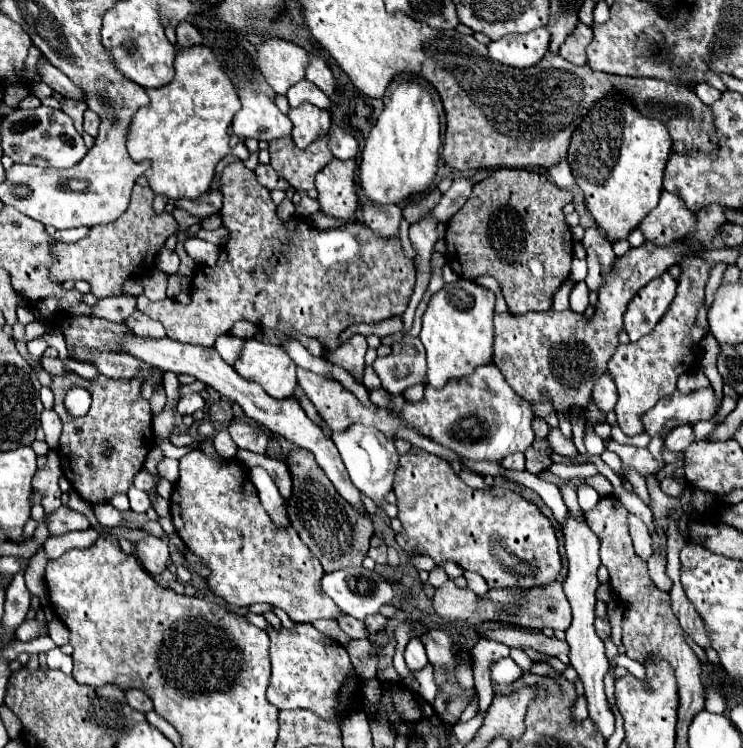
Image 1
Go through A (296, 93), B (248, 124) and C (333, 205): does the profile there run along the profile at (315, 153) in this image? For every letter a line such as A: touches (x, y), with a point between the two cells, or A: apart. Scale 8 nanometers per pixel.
A: apart
B: touches (280, 137)
C: touches (321, 169)

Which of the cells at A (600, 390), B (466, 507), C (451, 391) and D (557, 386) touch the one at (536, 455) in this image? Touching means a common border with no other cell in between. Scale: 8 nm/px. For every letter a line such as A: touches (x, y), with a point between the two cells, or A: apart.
A: apart
B: apart
C: touches (529, 445)
D: apart

